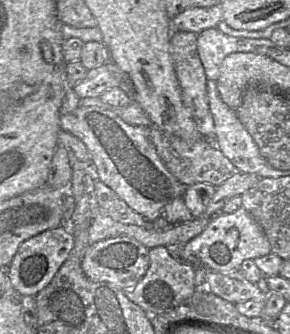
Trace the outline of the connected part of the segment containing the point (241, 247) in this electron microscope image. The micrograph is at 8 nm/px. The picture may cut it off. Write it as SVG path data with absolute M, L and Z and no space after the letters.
M243 207L230 214L220 213L212 217L202 233L182 246L183 261L192 261L220 273L238 270L243 261L254 260L270 253L271 245L263 228Z

